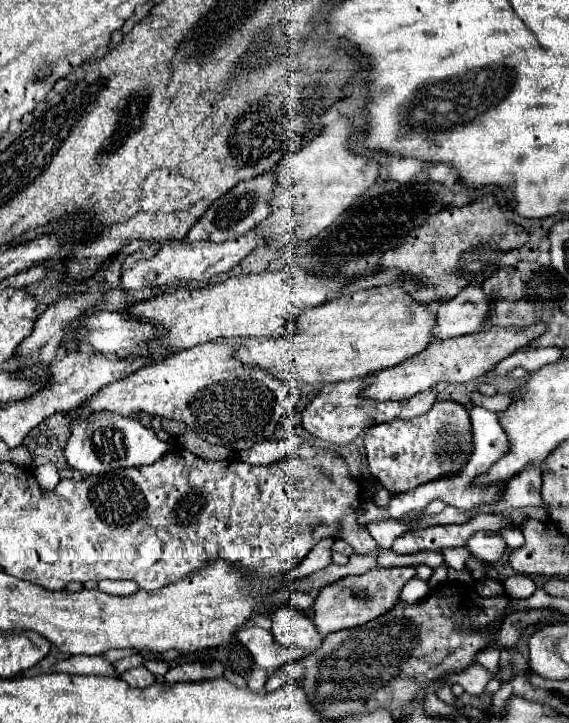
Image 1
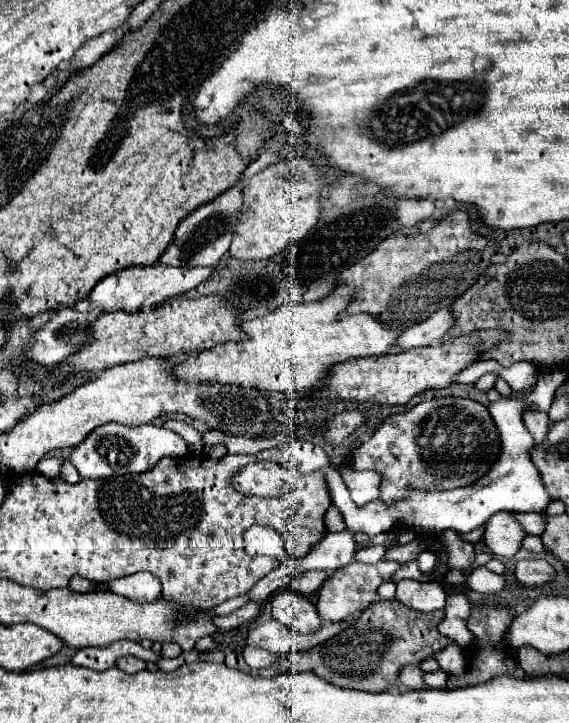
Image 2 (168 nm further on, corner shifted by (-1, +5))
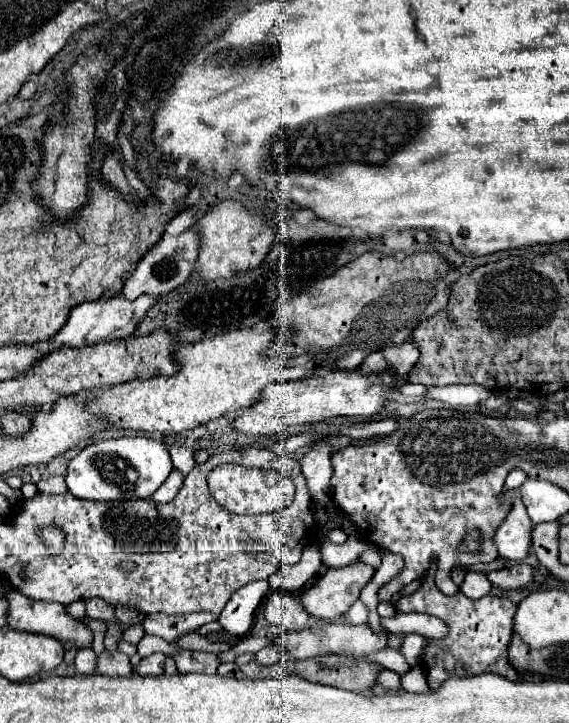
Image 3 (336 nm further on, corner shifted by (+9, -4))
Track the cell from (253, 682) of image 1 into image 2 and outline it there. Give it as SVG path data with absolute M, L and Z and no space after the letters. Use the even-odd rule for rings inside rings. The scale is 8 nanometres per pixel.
M245 646L245 650L243 650L243 658L245 658L245 662L249 664L249 668L257 674L259 668L271 666L271 662L273 662L277 656L271 654L271 652L267 652L267 650L261 650L261 648Z

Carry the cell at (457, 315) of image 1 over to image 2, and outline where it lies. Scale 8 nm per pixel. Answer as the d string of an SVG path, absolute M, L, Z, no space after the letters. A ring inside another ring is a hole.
M449 308L445 310L437 310L435 314L431 314L427 320L411 326L409 330L405 330L399 340L395 342L395 348L391 352L403 352L407 348L419 348L419 346L431 346L435 344L435 340L441 340L443 334L453 326L453 318Z

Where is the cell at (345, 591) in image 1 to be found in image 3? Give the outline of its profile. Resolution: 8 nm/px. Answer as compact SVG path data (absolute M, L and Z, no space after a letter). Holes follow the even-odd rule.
M353 563L343 569L327 569L301 597L305 611L317 619L339 619L359 599L361 589L369 583L375 569L363 563Z

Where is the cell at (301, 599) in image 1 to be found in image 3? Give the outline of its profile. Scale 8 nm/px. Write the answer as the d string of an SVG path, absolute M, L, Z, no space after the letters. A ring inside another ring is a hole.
M311 545L303 551L303 557L299 563L291 565L291 567L281 567L275 575L269 577L269 585L271 589L283 589L289 593L295 593L299 589L303 589L319 571L321 567L321 553L317 545Z

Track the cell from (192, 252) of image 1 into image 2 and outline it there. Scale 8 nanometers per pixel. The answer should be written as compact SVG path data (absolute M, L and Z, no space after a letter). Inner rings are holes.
M139 266L139 268L125 268L119 270L107 278L103 278L101 282L97 282L97 286L91 290L89 298L93 302L95 308L99 308L101 312L139 312L139 308L143 306L155 306L161 304L169 298L175 298L179 294L189 292L191 288L199 286L201 282L205 282L211 276L213 268L173 268L173 266Z

